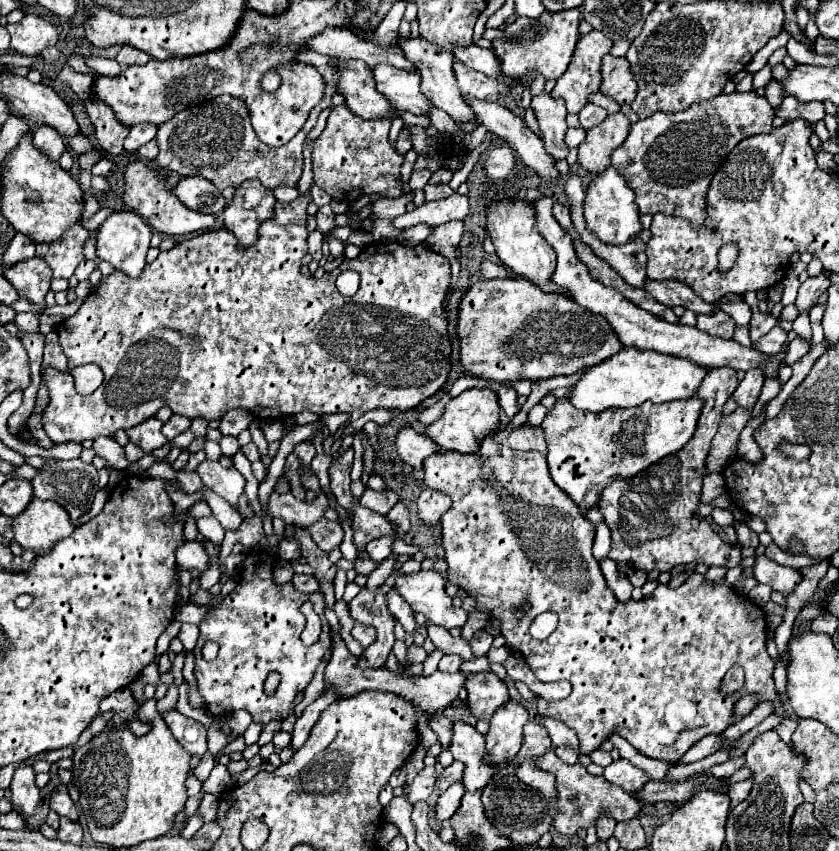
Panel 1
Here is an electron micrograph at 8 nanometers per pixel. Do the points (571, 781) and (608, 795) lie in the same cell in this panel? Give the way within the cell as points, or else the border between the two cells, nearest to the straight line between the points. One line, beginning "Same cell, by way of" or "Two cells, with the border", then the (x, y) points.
Same cell, by way of (590, 792)

